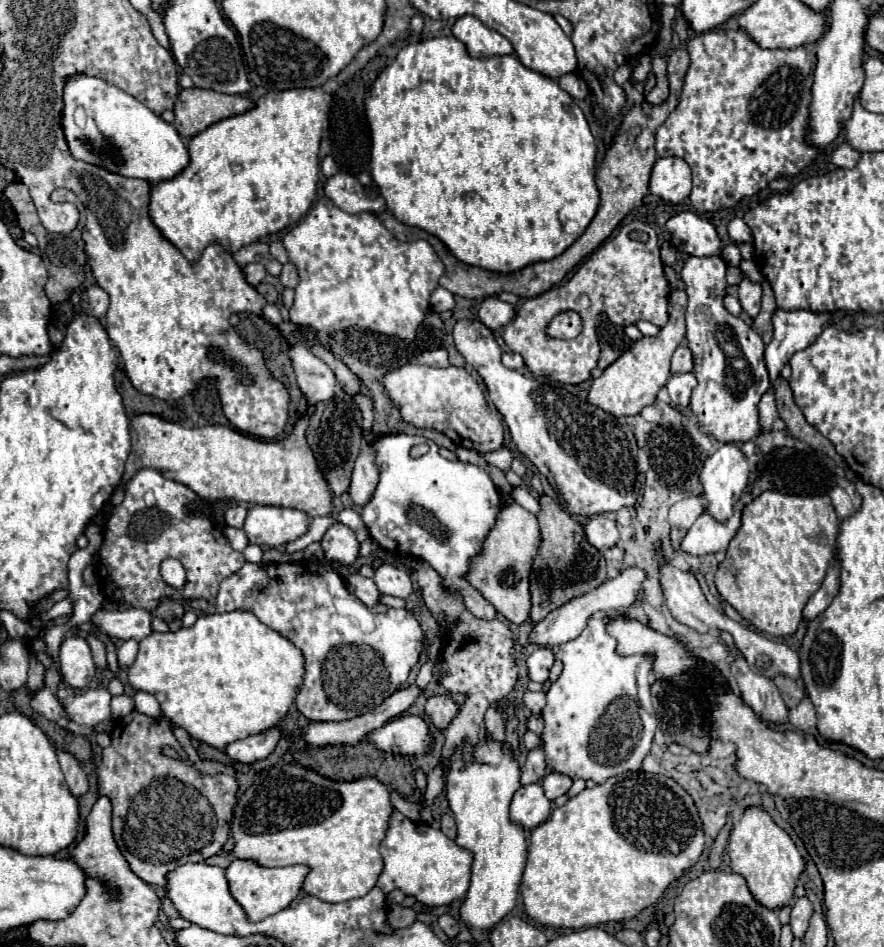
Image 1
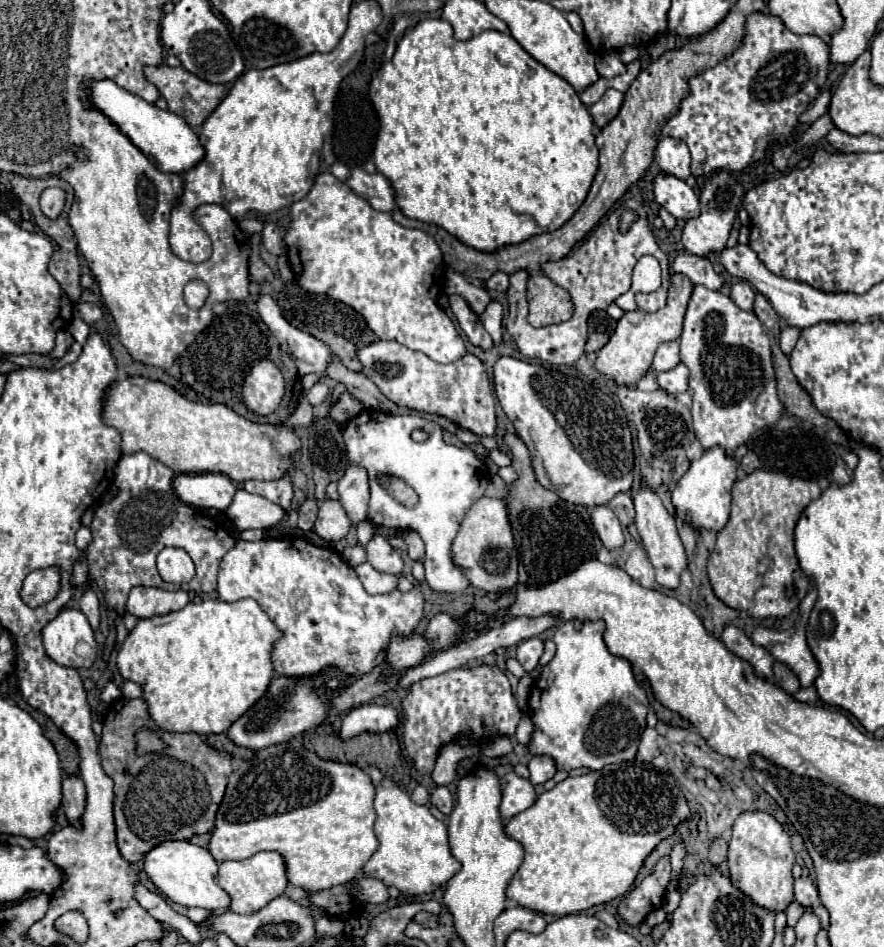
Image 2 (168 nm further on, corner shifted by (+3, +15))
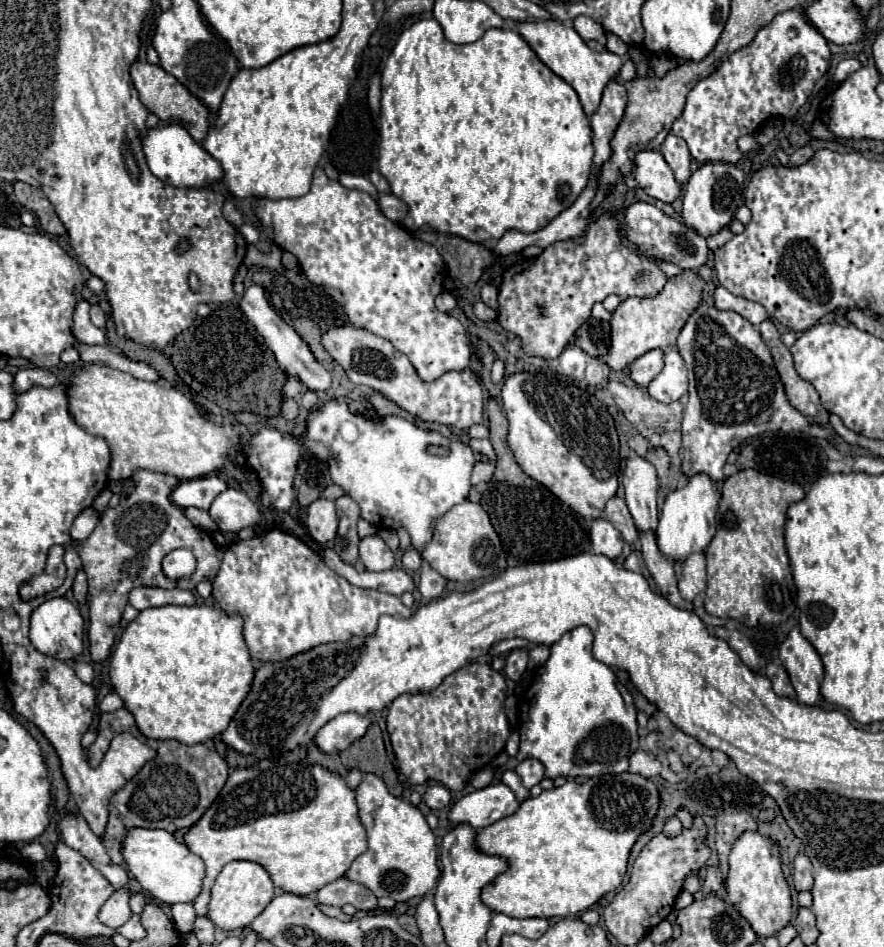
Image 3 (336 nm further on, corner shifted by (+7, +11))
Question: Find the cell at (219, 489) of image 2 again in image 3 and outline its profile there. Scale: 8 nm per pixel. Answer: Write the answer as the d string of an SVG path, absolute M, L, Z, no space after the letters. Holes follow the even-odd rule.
M215 475L215 479L191 479L191 481L181 481L173 489L171 499L181 509L185 509L185 507L209 509L213 499L225 489L227 489L227 483L217 475Z

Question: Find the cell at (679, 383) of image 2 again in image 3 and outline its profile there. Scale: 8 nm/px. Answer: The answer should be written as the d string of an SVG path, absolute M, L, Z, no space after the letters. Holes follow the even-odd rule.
M665 351L663 361L665 365L649 383L647 393L661 403L673 403L687 393L687 369L683 357L677 351Z

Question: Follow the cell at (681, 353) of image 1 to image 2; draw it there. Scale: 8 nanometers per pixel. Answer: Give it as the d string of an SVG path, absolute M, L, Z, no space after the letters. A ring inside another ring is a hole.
M669 341L669 343L663 343L663 345L657 349L651 369L653 369L653 371L669 371L669 369L673 369L679 361L681 361L681 359L679 359L679 343L677 343L677 341Z

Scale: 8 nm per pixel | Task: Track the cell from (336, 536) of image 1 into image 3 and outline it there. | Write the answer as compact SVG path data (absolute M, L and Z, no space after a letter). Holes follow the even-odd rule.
M317 499L307 507L307 531L319 543L327 543L337 535L337 511L335 503L327 499Z

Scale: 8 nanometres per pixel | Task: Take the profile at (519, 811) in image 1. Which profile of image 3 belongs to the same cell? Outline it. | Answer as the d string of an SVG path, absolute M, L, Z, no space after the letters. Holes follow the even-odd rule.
M493 783L485 789L463 795L453 805L447 819L451 825L469 823L473 829L483 829L515 813L517 807L519 807L519 801L515 799L515 793L503 783Z

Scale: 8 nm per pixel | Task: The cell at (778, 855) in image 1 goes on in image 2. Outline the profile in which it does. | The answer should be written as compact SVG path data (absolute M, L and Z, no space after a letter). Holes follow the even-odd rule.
M745 811L737 817L729 841L727 863L733 885L757 901L757 905L771 911L783 911L793 901L791 867L795 863L795 853L791 849L789 833L773 815L765 811Z

